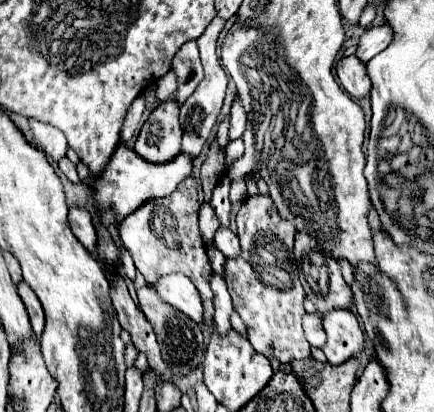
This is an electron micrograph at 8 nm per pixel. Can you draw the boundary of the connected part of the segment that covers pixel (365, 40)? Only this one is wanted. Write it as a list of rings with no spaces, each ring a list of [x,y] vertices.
[[[388,24],[364,30],[364,34],[358,40],[356,58],[360,58],[366,64],[366,60],[370,60],[378,52],[382,52],[392,42],[392,38],[394,38],[392,36],[392,28],[388,28]]]

